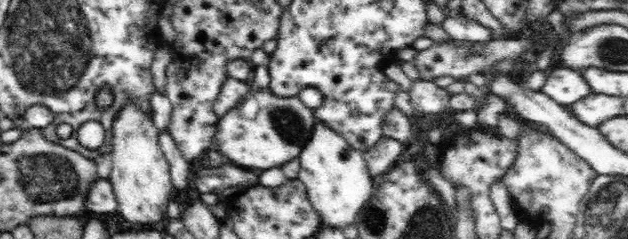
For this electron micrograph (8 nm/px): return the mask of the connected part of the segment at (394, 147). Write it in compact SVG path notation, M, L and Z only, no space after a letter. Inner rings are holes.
M385 135L379 139L379 141L371 147L370 150L363 151L362 154L367 160L367 167L370 168L370 175L375 177L382 172L391 170L399 155L401 155L401 149L403 143L396 139L385 139Z

